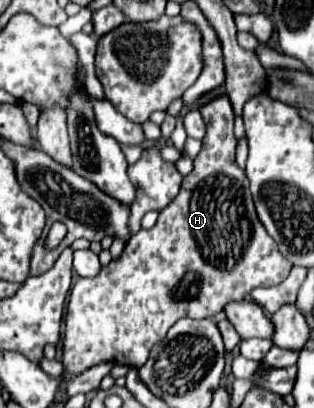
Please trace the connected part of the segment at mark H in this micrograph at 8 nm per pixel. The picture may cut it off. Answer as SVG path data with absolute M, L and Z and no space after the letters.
M218 97L200 109L206 121L206 137L202 149L194 159L194 169L182 179L176 199L160 211L152 229L140 229L126 243L120 259L102 267L96 277L80 277L70 293L64 329L64 357L66 379L60 385L66 389L66 381L98 363L120 363L128 367L142 367L156 341L182 317L208 319L232 301L244 301L252 289L270 287L284 281L292 269L292 263L284 259L276 247L276 241L266 235L260 223L248 179L236 165L236 137L234 137L234 111L228 97Z

